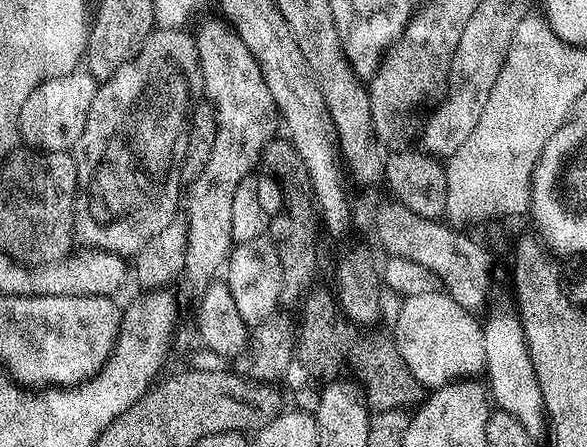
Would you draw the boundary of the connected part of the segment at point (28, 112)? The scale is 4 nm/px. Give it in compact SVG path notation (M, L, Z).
M76 70L63 76L48 78L43 84L37 85L20 109L20 139L34 150L65 153L72 151L79 136L83 134L98 85L96 78L87 70Z

